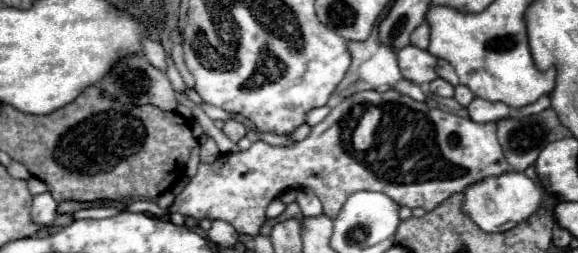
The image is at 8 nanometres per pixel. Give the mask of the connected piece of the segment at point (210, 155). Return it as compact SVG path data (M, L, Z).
M206 138L204 140L204 144L202 144L202 148L200 148L200 160L202 162L214 162L216 158L218 158L218 146L216 146L216 142L214 142L214 138Z

